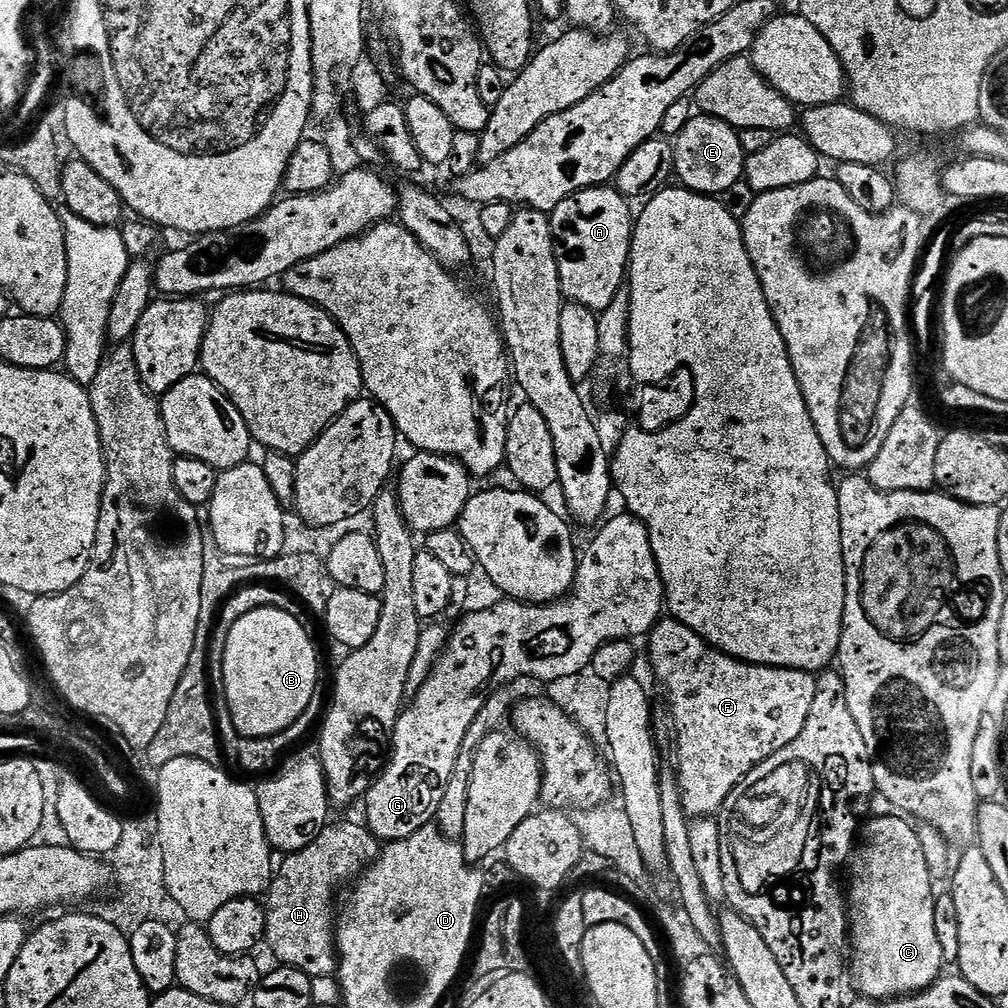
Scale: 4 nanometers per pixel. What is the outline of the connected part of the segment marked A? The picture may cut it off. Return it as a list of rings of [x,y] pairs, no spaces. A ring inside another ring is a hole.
[[[615,187],[584,188],[566,198],[550,214],[560,290],[571,303],[586,306],[597,314],[606,310],[614,294],[626,284],[634,227],[634,212],[628,209],[628,204]]]

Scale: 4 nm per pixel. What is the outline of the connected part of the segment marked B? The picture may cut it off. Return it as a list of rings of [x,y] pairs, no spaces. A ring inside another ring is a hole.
[[[256,608],[248,612],[232,628],[228,640],[223,641],[224,646],[224,691],[223,699],[228,699],[228,712],[232,715],[232,724],[237,728],[239,735],[244,738],[255,738],[257,736],[277,736],[279,732],[287,732],[300,720],[300,715],[312,704],[316,696],[316,679],[320,676],[320,664],[316,661],[316,644],[312,641],[310,633],[304,629],[304,624],[296,616],[283,612],[280,608]]]

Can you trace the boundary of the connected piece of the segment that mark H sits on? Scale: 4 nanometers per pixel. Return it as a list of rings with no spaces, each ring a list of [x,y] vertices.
[[[363,823],[336,824],[328,827],[297,852],[287,853],[279,861],[263,901],[266,914],[264,940],[266,948],[277,956],[281,965],[297,968],[307,976],[336,976],[338,957],[334,939],[332,899],[344,883],[355,881],[380,854],[382,844]]]

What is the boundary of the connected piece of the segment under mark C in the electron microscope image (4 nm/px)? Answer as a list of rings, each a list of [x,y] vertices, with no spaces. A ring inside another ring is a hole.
[[[903,815],[876,816],[863,825],[858,847],[850,861],[852,881],[846,884],[846,907],[850,913],[850,976],[861,997],[891,1000],[927,990],[945,971],[942,946],[934,931],[934,881],[922,852],[919,834]]]

